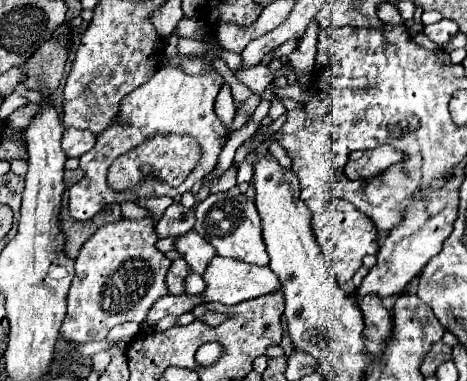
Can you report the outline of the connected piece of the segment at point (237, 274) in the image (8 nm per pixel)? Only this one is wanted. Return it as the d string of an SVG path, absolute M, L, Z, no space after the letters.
M222 256L212 258L212 262L206 268L204 280L208 284L206 292L202 292L204 300L208 302L220 302L220 304L238 304L244 300L252 300L252 298L260 298L272 292L282 290L282 284L278 280L278 276L268 268L260 268L260 266L252 266L252 264L244 264L240 260L228 260Z

